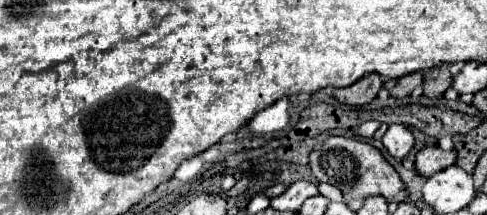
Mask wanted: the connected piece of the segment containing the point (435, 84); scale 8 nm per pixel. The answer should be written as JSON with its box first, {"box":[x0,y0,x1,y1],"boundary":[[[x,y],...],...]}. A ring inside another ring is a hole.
{"box":[423,64,451,98],"boundary":[[[441,64],[435,70],[425,70],[423,72],[423,88],[425,96],[429,98],[439,98],[445,94],[445,90],[451,86],[451,72],[449,64]]]}

